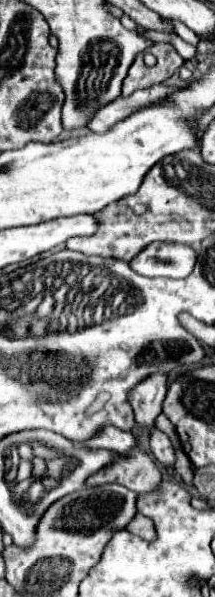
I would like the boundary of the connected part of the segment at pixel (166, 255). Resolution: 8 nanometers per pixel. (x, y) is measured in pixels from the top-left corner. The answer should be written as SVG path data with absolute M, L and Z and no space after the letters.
M153 242L143 248L129 266L149 278L187 278L195 266L195 250L179 242Z

